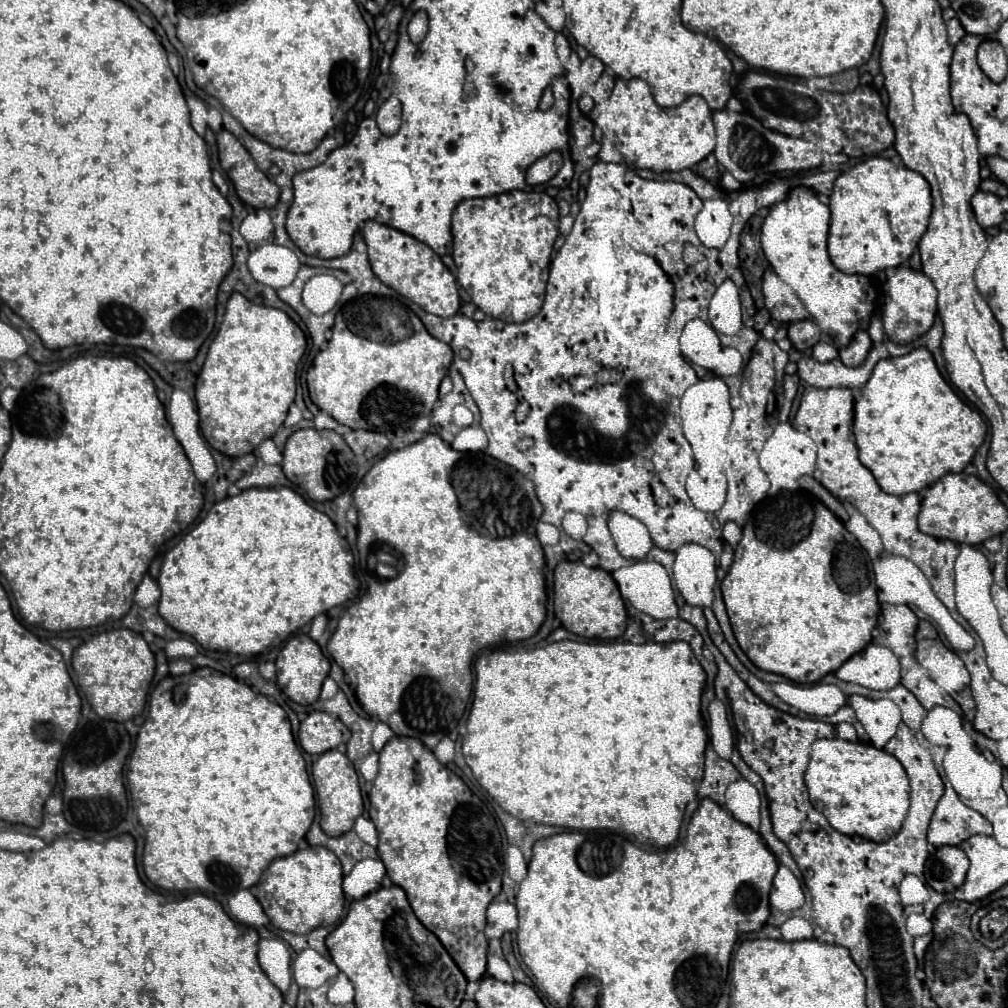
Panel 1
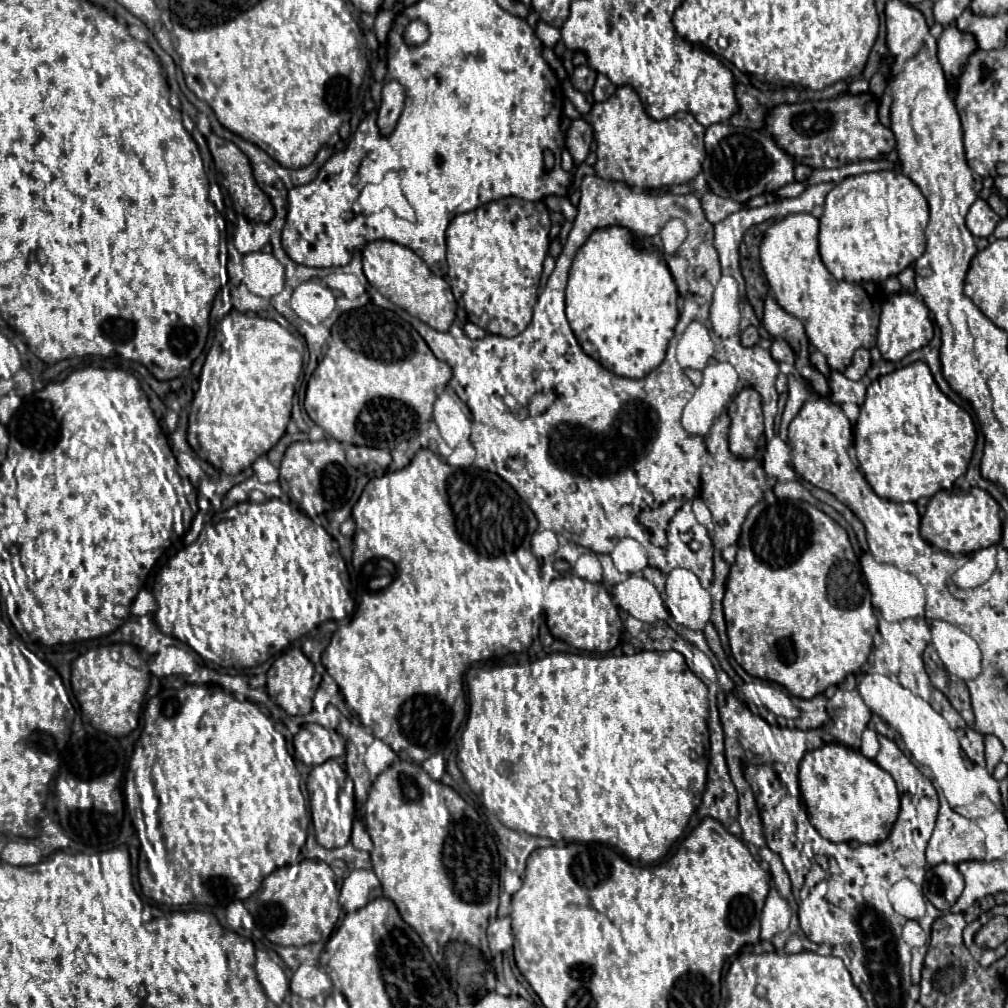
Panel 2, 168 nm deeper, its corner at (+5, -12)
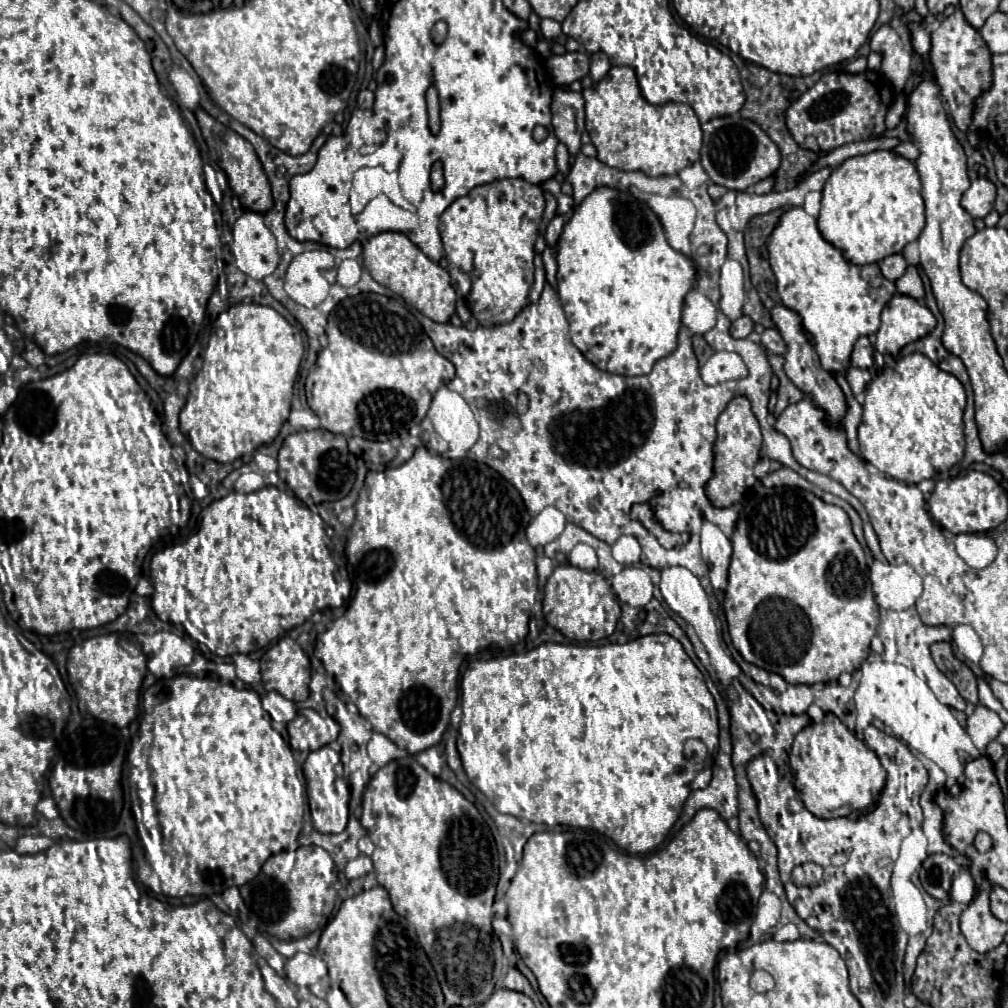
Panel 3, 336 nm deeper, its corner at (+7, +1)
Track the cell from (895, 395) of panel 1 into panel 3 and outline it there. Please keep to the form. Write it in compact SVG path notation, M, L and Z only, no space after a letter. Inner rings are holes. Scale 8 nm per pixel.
M924 354L902 358L894 370L876 376L866 390L864 414L858 426L864 462L910 484L948 472L964 456L964 406L966 394L956 376L940 370Z

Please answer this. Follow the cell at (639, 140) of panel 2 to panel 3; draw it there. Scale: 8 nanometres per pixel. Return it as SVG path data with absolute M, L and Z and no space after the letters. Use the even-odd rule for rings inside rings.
M612 66L610 72L584 92L586 132L598 150L600 162L620 170L642 170L648 176L678 174L700 160L702 128L688 104L668 102L654 106L644 100L636 74L628 66Z

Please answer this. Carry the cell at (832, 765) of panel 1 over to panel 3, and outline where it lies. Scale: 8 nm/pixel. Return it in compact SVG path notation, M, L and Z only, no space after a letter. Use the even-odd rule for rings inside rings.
M828 712L822 722L812 722L796 734L790 750L790 768L794 772L798 796L818 818L840 818L850 812L856 812L858 816L866 814L886 782L884 768L876 754L832 712Z

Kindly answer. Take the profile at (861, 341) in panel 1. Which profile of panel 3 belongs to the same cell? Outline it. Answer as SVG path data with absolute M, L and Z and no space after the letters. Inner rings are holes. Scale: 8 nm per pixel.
M866 336L858 338L858 342L854 346L852 366L862 368L862 370L868 370L868 368L874 366L874 348L872 348L872 344L870 344L870 340Z

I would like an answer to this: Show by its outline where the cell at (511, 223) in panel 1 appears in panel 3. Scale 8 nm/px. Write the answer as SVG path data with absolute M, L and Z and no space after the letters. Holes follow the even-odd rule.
M502 178L472 188L466 196L456 198L440 216L440 236L444 242L448 272L456 292L464 296L466 306L480 326L498 326L514 320L528 304L528 292L534 282L534 242L544 212L542 188L522 178Z

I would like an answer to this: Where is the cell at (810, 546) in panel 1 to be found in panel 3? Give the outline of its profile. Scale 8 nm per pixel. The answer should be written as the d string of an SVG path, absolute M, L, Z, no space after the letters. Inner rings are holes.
M760 482L754 486L752 496L746 498L744 502L746 504L742 504L740 518L738 518L734 534L732 534L734 552L732 552L728 588L726 588L726 600L724 600L724 612L726 612L728 630L730 630L734 648L742 654L742 658L746 662L750 662L750 664L754 664L758 668L764 668L768 672L780 674L790 684L834 682L834 680L838 680L838 676L842 672L854 674L870 654L870 640L872 640L872 636L876 634L876 628L878 628L878 604L874 602L864 550L862 550L862 546L858 544L858 540L856 540L856 536L852 532L852 524L850 524L848 514L842 508L834 506L834 504L822 502L812 492L806 492L806 490L800 490L800 488L788 488L788 486L766 488Z

